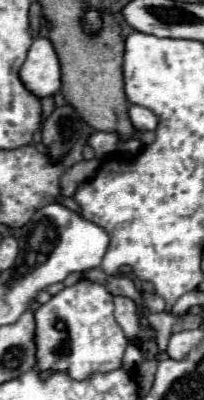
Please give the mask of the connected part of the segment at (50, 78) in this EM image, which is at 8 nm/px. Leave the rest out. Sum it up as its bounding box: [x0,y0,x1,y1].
[20,37,60,99]

